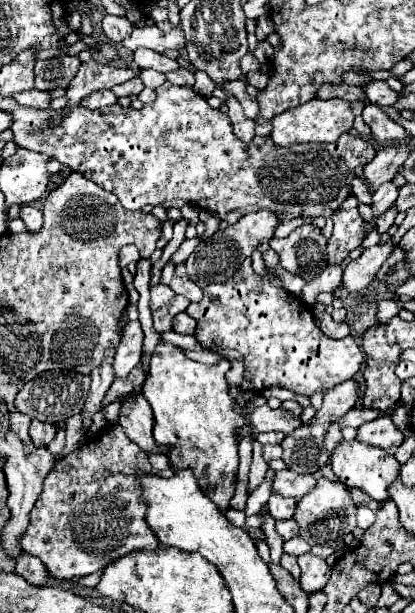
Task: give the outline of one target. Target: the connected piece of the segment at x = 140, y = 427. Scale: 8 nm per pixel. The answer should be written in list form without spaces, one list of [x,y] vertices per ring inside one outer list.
[[[135,391],[135,401],[125,403],[121,409],[121,417],[119,417],[119,425],[123,427],[123,431],[127,433],[127,437],[131,441],[135,441],[145,453],[167,453],[171,451],[167,445],[157,445],[153,435],[151,435],[151,411],[149,411],[149,403],[145,403],[145,397]]]

